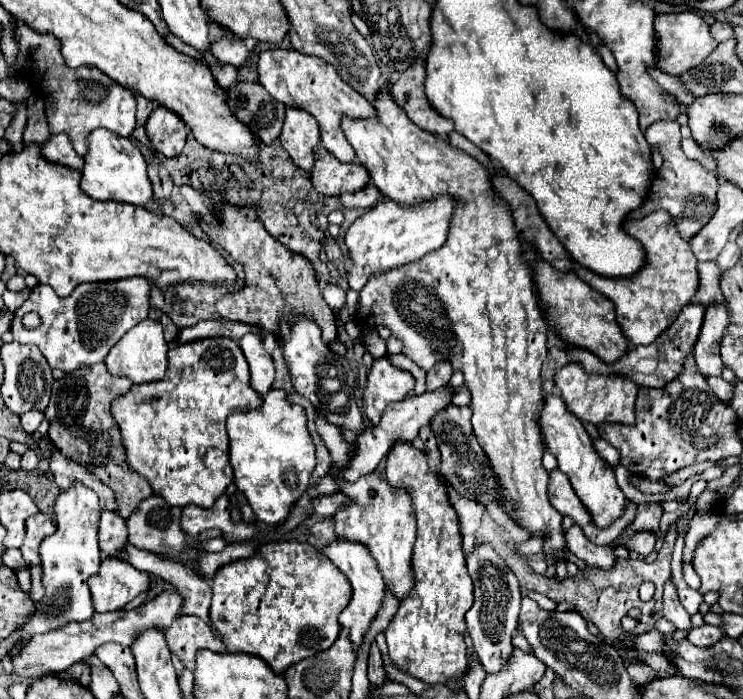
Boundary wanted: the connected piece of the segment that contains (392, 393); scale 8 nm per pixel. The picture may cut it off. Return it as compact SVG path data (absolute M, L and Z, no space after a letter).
M387 358L375 360L367 376L367 388L363 392L363 414L371 424L383 416L383 410L391 402L403 400L415 386L411 372L395 368Z

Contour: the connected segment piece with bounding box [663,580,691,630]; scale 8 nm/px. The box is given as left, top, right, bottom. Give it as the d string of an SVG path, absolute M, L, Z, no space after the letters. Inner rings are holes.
M667 580L665 590L663 590L663 614L665 614L665 618L669 622L673 622L677 626L677 630L691 630L689 614L681 606L677 590L675 590L675 584L671 580Z

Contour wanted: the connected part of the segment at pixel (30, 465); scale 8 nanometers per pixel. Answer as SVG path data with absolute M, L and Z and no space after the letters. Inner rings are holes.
M27 450L23 456L21 456L21 470L35 470L39 464L39 456L35 450Z

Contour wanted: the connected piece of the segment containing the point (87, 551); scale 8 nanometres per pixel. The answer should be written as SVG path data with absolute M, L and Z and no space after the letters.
M71 484L67 490L59 490L55 498L55 518L57 532L47 536L41 544L41 566L43 566L43 586L45 598L35 602L35 612L27 624L23 624L17 634L17 642L29 640L33 634L43 634L55 628L65 626L71 620L87 620L93 616L95 608L91 604L91 594L87 580L95 572L99 572L101 552L97 544L97 524L99 524L101 508L99 498L85 484Z

